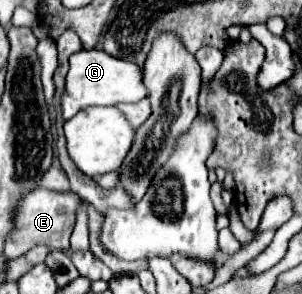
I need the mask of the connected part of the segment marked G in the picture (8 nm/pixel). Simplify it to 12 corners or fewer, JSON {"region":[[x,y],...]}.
{"region":[[104,49],[70,57],[62,115],[140,101],[144,69]]}

